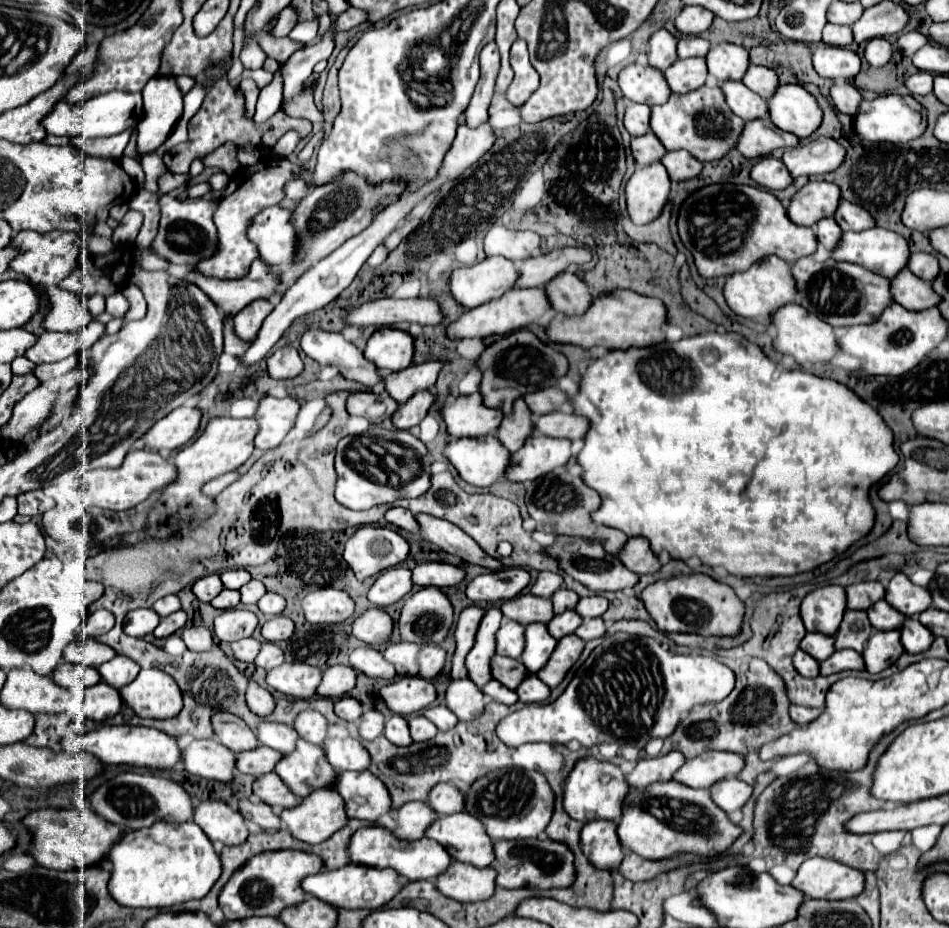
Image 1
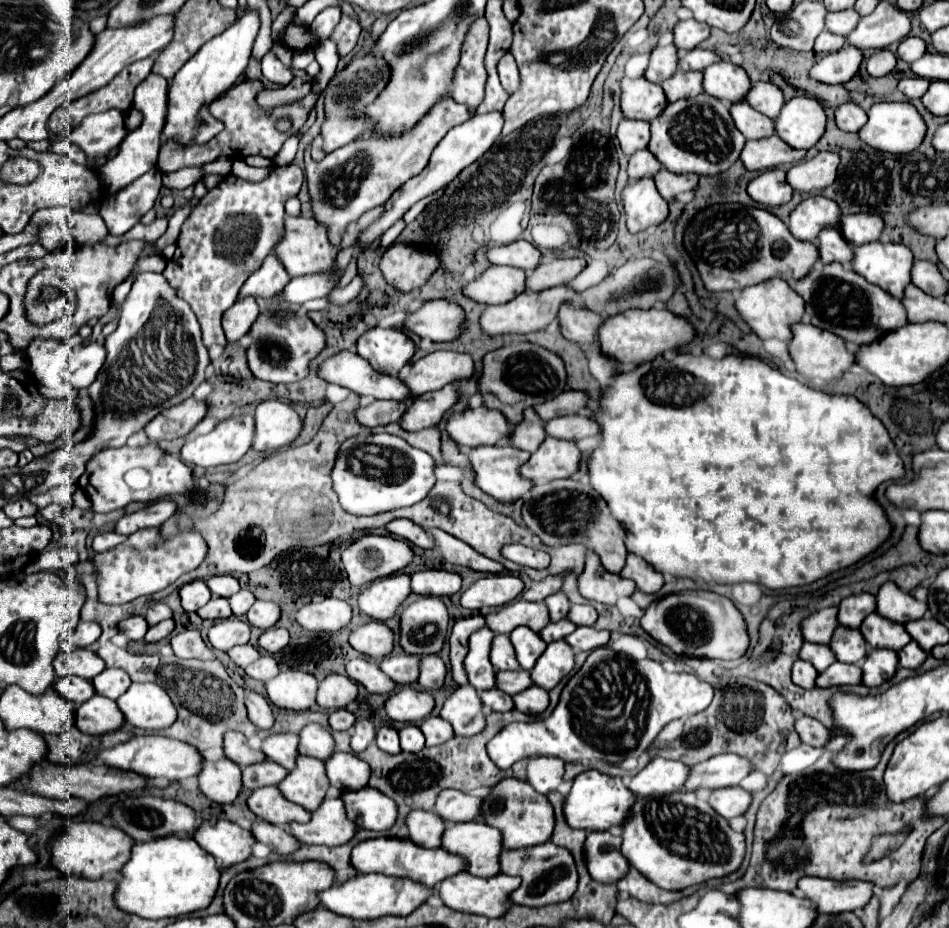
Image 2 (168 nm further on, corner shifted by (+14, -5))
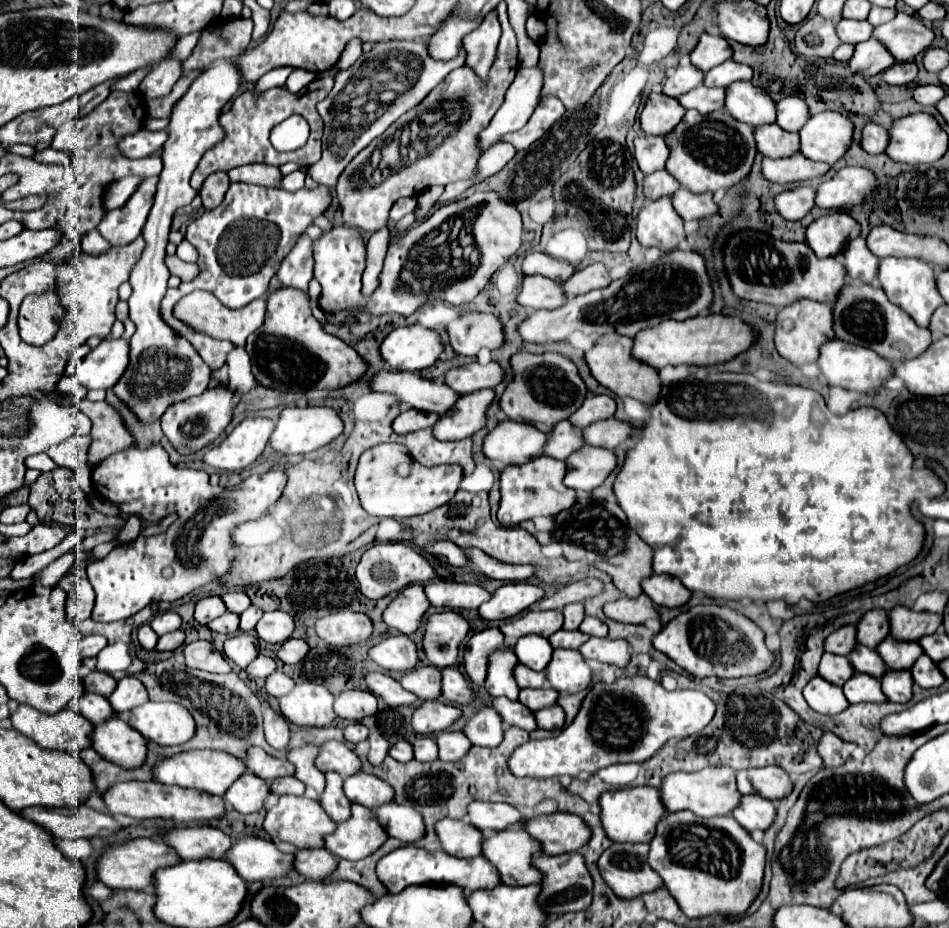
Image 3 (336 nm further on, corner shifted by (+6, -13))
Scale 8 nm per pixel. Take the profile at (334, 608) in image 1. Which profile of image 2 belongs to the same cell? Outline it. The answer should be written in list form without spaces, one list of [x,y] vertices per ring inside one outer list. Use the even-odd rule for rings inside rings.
[[[326,598],[320,604],[308,604],[298,610],[296,620],[306,630],[316,632],[336,632],[350,624],[352,608],[344,600]]]

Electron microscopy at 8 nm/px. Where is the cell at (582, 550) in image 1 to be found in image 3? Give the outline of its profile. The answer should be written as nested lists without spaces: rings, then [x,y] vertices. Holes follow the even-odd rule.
[[[640,594],[638,598],[622,596],[618,600],[606,602],[604,614],[616,622],[626,622],[626,624],[642,624],[648,618],[658,616],[652,600],[648,600],[648,596],[644,596],[644,594]]]

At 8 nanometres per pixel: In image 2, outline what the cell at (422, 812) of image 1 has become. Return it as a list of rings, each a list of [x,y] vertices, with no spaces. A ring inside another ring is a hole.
[[[412,810],[406,818],[406,826],[410,830],[410,840],[424,848],[438,848],[440,836],[444,834],[446,822],[436,816],[436,812],[426,810]]]

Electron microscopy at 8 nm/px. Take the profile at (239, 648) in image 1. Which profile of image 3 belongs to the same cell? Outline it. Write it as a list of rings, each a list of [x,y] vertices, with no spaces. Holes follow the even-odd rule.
[[[258,656],[256,660],[252,660],[250,664],[248,664],[248,668],[246,668],[246,672],[252,676],[252,678],[266,678],[266,676],[270,676],[272,672],[276,670],[276,662],[272,660],[272,658],[268,658],[268,656]]]

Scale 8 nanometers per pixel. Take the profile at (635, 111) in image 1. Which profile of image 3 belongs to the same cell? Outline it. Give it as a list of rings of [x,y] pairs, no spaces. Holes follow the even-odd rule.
[[[640,132],[634,138],[634,156],[638,162],[638,168],[648,174],[652,170],[660,170],[666,164],[668,158],[668,146],[662,136],[646,136]]]

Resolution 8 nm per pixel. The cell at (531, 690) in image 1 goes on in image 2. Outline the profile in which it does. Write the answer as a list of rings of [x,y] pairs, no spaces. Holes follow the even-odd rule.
[[[530,686],[528,690],[524,690],[524,692],[520,692],[520,694],[512,696],[512,698],[514,698],[516,708],[520,712],[524,712],[524,714],[530,714],[530,716],[542,714],[550,704],[548,692],[544,688],[540,688],[540,686]]]

